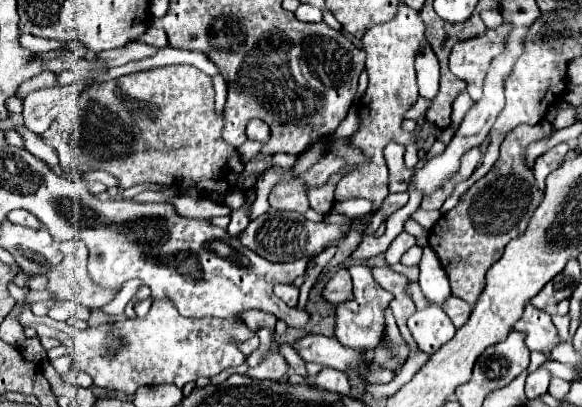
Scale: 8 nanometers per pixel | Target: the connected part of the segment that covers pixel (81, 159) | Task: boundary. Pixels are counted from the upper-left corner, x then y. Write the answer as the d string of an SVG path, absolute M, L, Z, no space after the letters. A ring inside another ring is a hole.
M189 65L153 67L111 81L93 83L85 87L79 97L79 113L79 127L69 137L57 137L51 141L65 171L107 171L123 189L133 185L181 185L185 189L195 187L209 193L229 193L245 177L245 165L239 151L221 137L223 113L215 111L211 79ZM121 129L127 137L121 137Z

